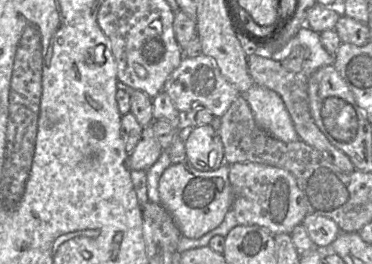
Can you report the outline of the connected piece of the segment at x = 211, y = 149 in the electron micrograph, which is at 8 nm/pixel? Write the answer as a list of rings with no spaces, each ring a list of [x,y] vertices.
[[[212,125],[194,127],[185,141],[186,162],[199,171],[213,171],[224,162],[224,147]]]

